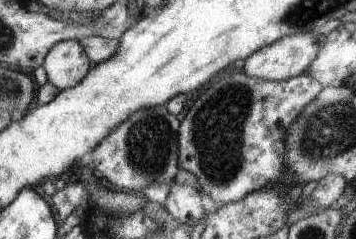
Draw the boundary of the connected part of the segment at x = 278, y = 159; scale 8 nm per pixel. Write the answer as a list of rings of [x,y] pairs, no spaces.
[[[242,70],[238,72],[229,72],[227,76],[223,76],[221,80],[213,82],[189,108],[189,112],[183,118],[182,127],[179,128],[179,162],[178,167],[183,170],[189,170],[191,174],[195,174],[197,178],[197,189],[200,192],[211,196],[218,203],[232,203],[233,201],[241,200],[250,192],[261,190],[271,183],[282,183],[290,177],[286,174],[285,154],[286,154],[286,132],[294,120],[298,118],[302,110],[312,102],[312,100],[322,91],[322,84],[309,76],[307,73],[284,80],[284,81],[266,81],[259,80],[255,77],[247,76]]]

